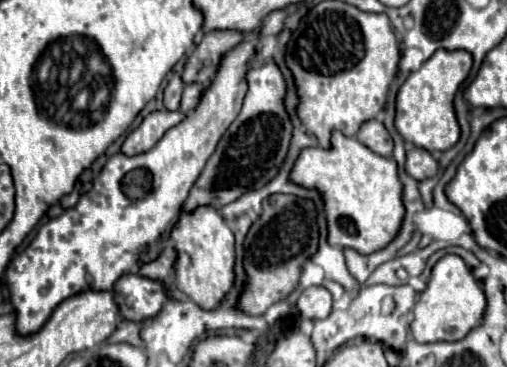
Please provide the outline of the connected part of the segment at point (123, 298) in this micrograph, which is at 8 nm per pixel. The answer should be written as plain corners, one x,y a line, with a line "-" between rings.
125,273
113,285
113,295
123,319
145,321
161,311
167,289
159,281
151,281
137,273

